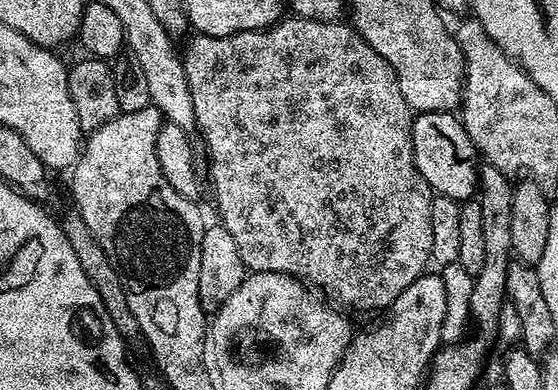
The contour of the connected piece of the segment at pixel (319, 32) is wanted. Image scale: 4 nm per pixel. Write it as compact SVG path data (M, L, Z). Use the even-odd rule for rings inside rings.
M284 17L280 19L278 23L267 28L266 31L233 33L229 37L209 37L208 35L200 35L198 33L192 34L192 36L192 39L187 43L187 48L182 48L181 58L183 68L185 69L185 81L189 81L189 97L193 97L195 127L197 128L197 132L199 131L200 137L203 138L204 145L207 146L207 175L211 178L211 191L215 194L215 207L219 210L220 217L223 218L220 219L221 226L229 229L233 241L237 241L237 249L241 253L241 261L243 262L244 268L251 273L256 271L281 273L282 275L291 275L294 279L300 280L307 285L312 283L313 286L320 287L320 289L315 289L322 292L336 308L346 309L348 312L379 310L382 312L384 309L390 308L391 303L397 301L397 297L401 297L401 293L405 293L405 289L409 289L409 285L413 285L413 281L417 281L417 277L425 274L428 270L427 263L430 264L432 262L433 221L431 220L431 201L433 192L425 181L425 177L421 177L421 173L415 164L413 141L411 140L413 112L411 106L405 101L405 97L401 97L401 85L397 81L395 71L389 65L389 61L385 61L385 57L381 57L381 53L377 53L377 49L370 47L354 27L343 21L326 23L325 21Z

